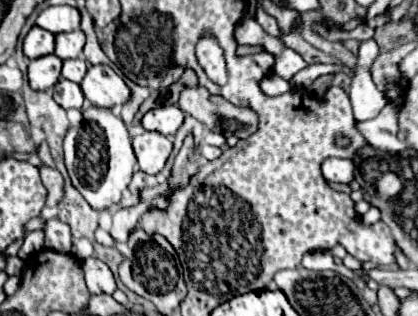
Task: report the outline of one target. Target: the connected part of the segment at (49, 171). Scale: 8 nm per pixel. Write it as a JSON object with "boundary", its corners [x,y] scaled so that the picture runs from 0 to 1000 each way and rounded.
{"boundary":[[[93,532],[93,544],[98,544],[98,570],[117,608],[112,652],[127,652],[151,627],[151,563],[132,532]]]}

